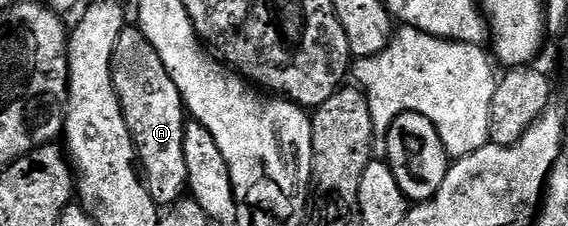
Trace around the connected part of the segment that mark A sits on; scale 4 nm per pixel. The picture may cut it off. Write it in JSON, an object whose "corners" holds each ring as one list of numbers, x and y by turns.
{"corners":[[123,29,112,55,112,79,128,131,134,140,137,164,144,174,144,184,150,198,159,207,169,207,183,200,188,189,188,163,184,163,184,131,188,114,182,96,172,83,172,75,160,63,160,55,148,43,141,29]]}

